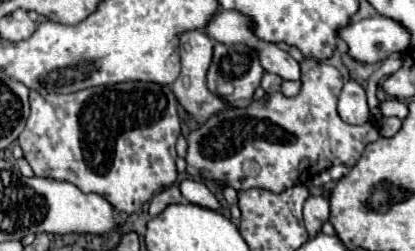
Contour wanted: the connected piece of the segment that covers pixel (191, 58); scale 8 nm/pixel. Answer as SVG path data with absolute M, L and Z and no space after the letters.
M187 30L181 34L179 38L179 56L181 56L181 74L173 84L173 92L179 100L179 104L201 124L205 122L209 116L213 116L213 112L219 112L223 108L229 108L229 104L225 104L225 100L221 100L219 96L213 96L207 88L205 88L205 72L211 64L211 54L213 54L213 40L209 40L203 32L199 30Z

